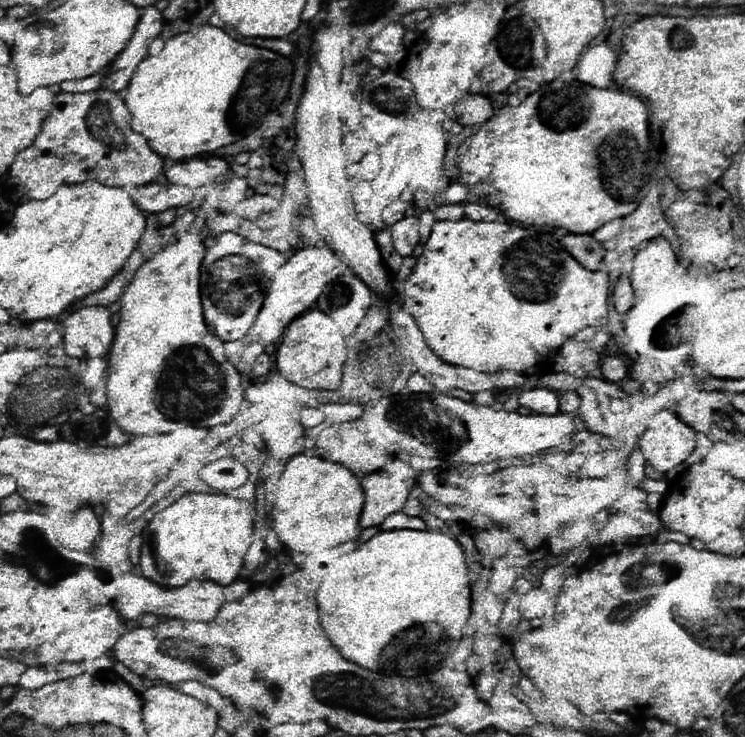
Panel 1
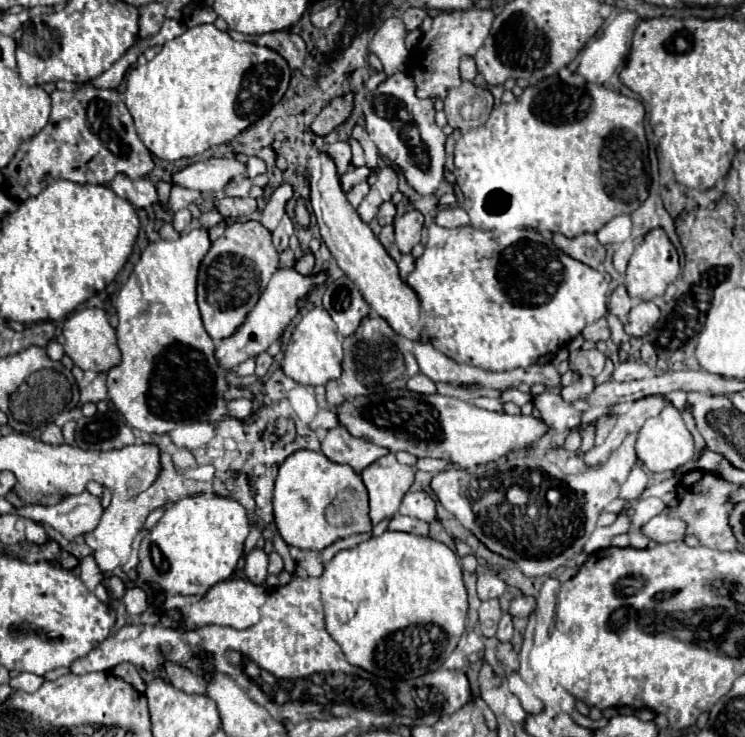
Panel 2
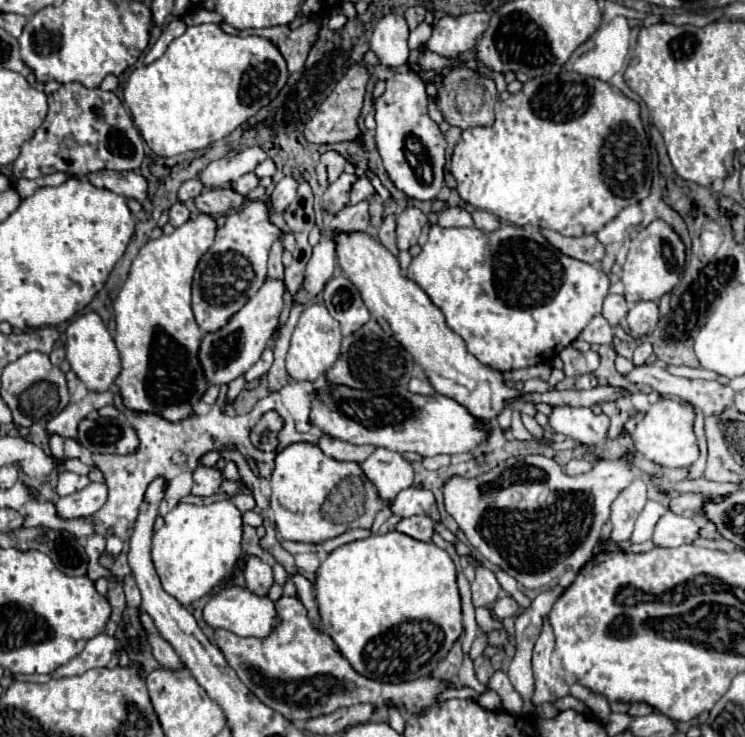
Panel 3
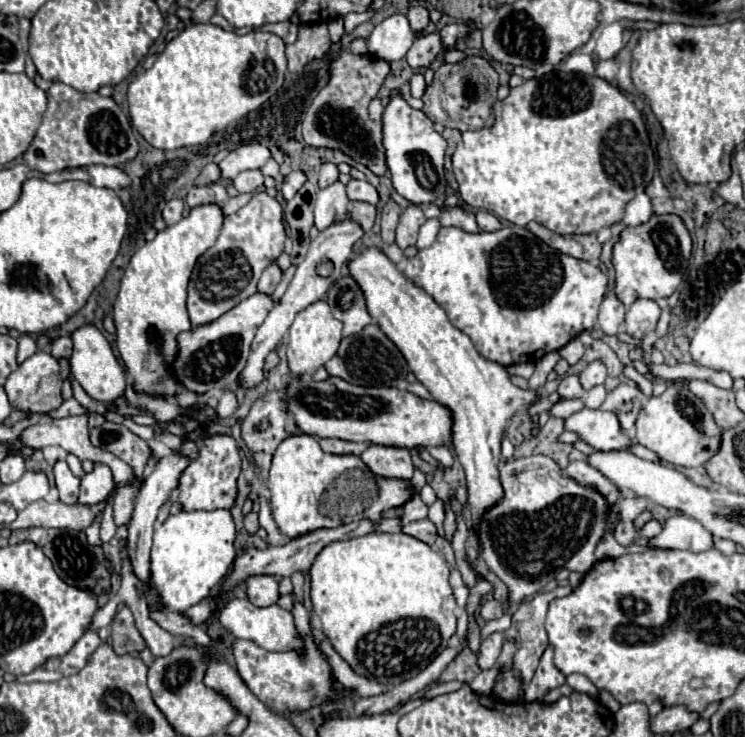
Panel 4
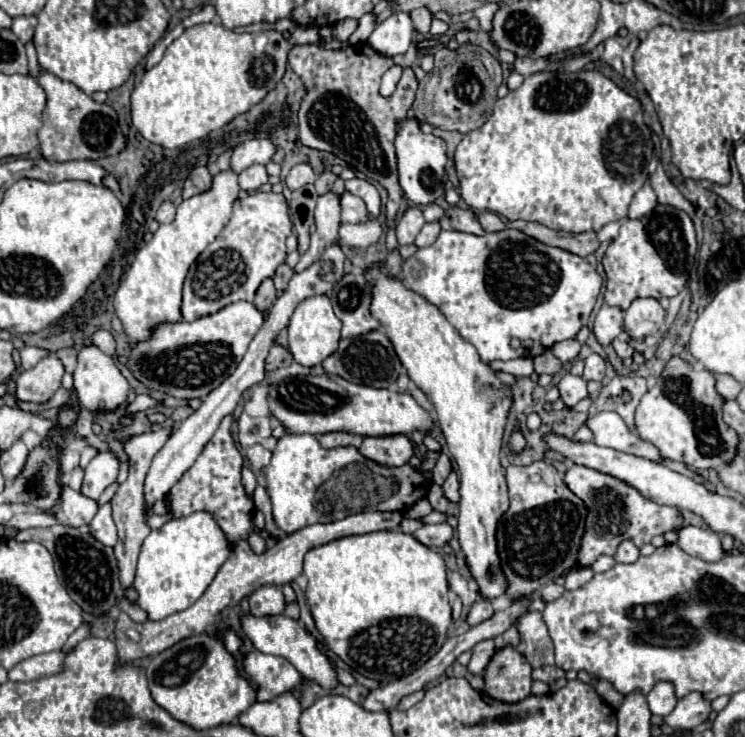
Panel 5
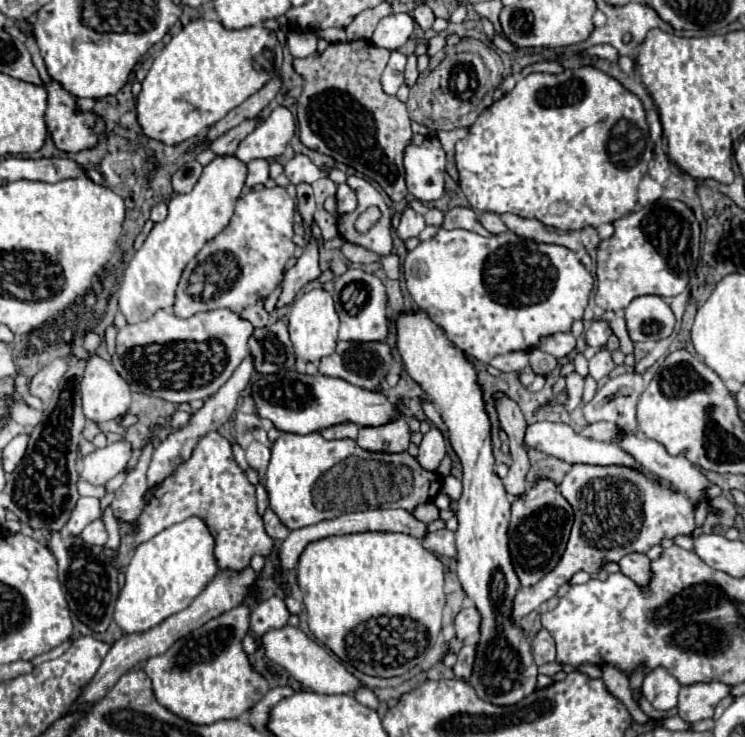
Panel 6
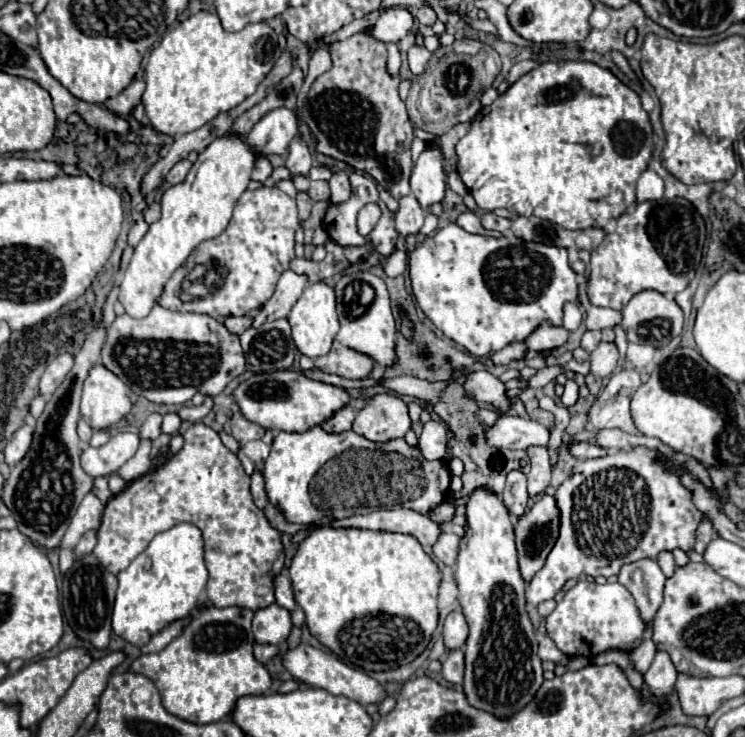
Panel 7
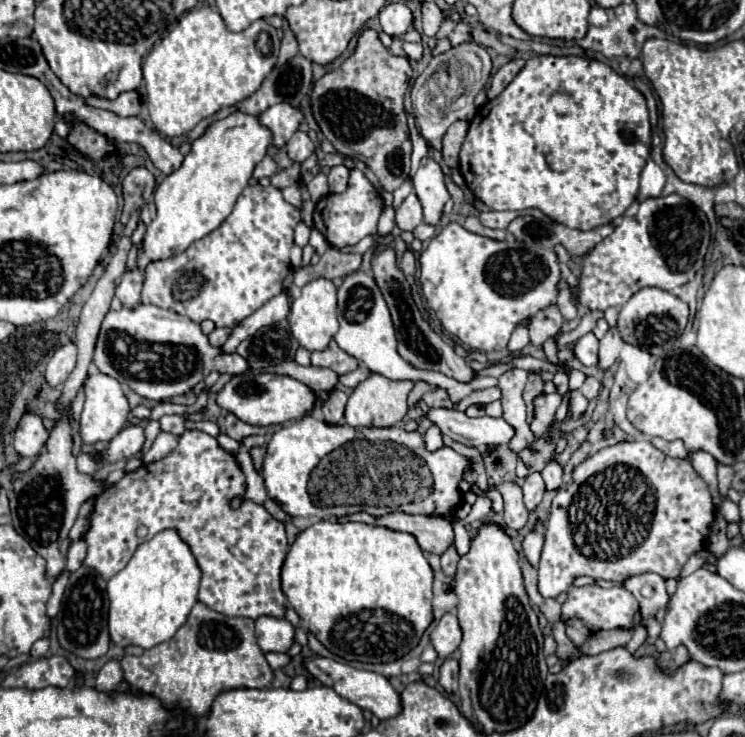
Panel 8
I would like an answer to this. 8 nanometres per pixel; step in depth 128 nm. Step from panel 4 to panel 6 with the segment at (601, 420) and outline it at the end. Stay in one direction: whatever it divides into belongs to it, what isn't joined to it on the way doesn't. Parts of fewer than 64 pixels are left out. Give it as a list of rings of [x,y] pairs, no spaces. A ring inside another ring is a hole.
[[[624,428],[618,430],[618,434],[614,436],[614,442],[616,442],[622,450],[626,450],[628,454],[632,454],[648,472],[652,472],[652,474],[664,478],[666,482],[672,482],[680,492],[686,492],[694,502],[704,500],[702,490],[704,490],[710,482],[708,482],[706,476],[704,476],[692,462],[688,462],[684,456],[672,456],[672,454],[668,454],[666,448],[664,448],[662,444],[658,444],[656,440],[644,438],[644,436],[640,436],[640,434],[634,434],[634,432],[624,430]]]

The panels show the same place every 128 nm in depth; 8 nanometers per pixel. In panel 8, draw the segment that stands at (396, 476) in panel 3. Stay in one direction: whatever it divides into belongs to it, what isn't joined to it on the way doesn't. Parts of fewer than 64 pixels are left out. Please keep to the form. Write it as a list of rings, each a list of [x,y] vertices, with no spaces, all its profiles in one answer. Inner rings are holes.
[[[372,374],[368,380],[364,380],[362,384],[358,384],[354,388],[354,394],[348,398],[348,404],[346,404],[346,422],[354,428],[358,426],[364,426],[364,428],[388,428],[388,426],[396,426],[402,422],[402,418],[406,416],[408,412],[408,404],[406,404],[406,398],[408,398],[408,392],[412,390],[414,382],[408,382],[408,380],[402,380],[402,382],[394,382],[394,380],[388,380],[380,374]]]

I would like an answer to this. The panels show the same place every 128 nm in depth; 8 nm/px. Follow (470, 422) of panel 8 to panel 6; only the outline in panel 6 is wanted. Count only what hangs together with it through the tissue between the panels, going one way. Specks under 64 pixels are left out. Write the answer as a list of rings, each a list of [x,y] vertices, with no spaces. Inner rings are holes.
[[[536,422],[536,424],[530,424],[528,430],[526,430],[526,438],[524,438],[524,444],[528,448],[534,448],[534,450],[540,450],[548,456],[554,456],[554,458],[560,458],[568,464],[592,464],[592,466],[628,466],[632,470],[640,470],[644,474],[648,474],[648,478],[652,478],[652,482],[660,484],[662,478],[656,478],[656,474],[644,470],[644,466],[640,466],[628,452],[624,452],[622,448],[618,448],[616,444],[612,442],[598,442],[598,440],[590,440],[590,438],[584,438],[576,432],[572,432],[570,426],[566,424],[554,424],[554,422]]]

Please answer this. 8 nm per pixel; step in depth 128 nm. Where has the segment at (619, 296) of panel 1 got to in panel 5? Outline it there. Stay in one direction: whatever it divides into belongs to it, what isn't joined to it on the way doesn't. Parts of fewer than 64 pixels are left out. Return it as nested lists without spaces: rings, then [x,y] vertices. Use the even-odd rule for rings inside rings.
[[[604,304],[594,320],[594,334],[602,346],[608,346],[622,332],[622,310]]]

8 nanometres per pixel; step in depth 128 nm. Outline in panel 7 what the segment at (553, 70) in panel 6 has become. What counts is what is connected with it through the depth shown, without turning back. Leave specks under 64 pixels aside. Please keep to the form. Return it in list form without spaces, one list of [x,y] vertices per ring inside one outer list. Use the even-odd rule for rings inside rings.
[[[524,60],[524,62],[518,62],[518,64],[514,64],[512,66],[512,70],[510,70],[510,74],[508,74],[508,82],[510,84],[514,84],[520,76],[524,76],[524,74],[528,74],[530,70],[534,70],[538,66],[538,62],[536,60]]]

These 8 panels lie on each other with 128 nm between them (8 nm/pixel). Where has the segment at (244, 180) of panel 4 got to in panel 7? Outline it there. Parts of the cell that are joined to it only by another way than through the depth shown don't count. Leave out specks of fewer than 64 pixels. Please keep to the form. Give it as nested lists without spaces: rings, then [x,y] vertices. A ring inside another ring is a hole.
[[[258,156],[256,164],[254,164],[254,172],[252,172],[252,180],[264,182],[268,176],[272,174],[272,164],[268,162],[266,156]]]

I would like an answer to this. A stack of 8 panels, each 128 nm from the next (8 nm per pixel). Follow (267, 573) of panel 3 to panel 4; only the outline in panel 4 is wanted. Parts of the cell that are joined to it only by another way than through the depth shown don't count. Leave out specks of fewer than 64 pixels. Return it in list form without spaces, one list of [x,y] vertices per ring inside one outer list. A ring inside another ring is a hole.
[[[266,574],[252,576],[246,580],[246,586],[248,586],[248,600],[254,606],[276,604],[276,600],[280,596],[278,594],[278,582],[274,576],[266,576]]]

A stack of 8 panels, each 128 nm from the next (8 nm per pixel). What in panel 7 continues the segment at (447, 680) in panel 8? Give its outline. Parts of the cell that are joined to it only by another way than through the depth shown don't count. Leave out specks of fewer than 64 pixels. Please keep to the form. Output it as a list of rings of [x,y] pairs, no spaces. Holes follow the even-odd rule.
[[[452,650],[442,666],[442,676],[452,684],[462,684],[464,680],[464,650]]]

